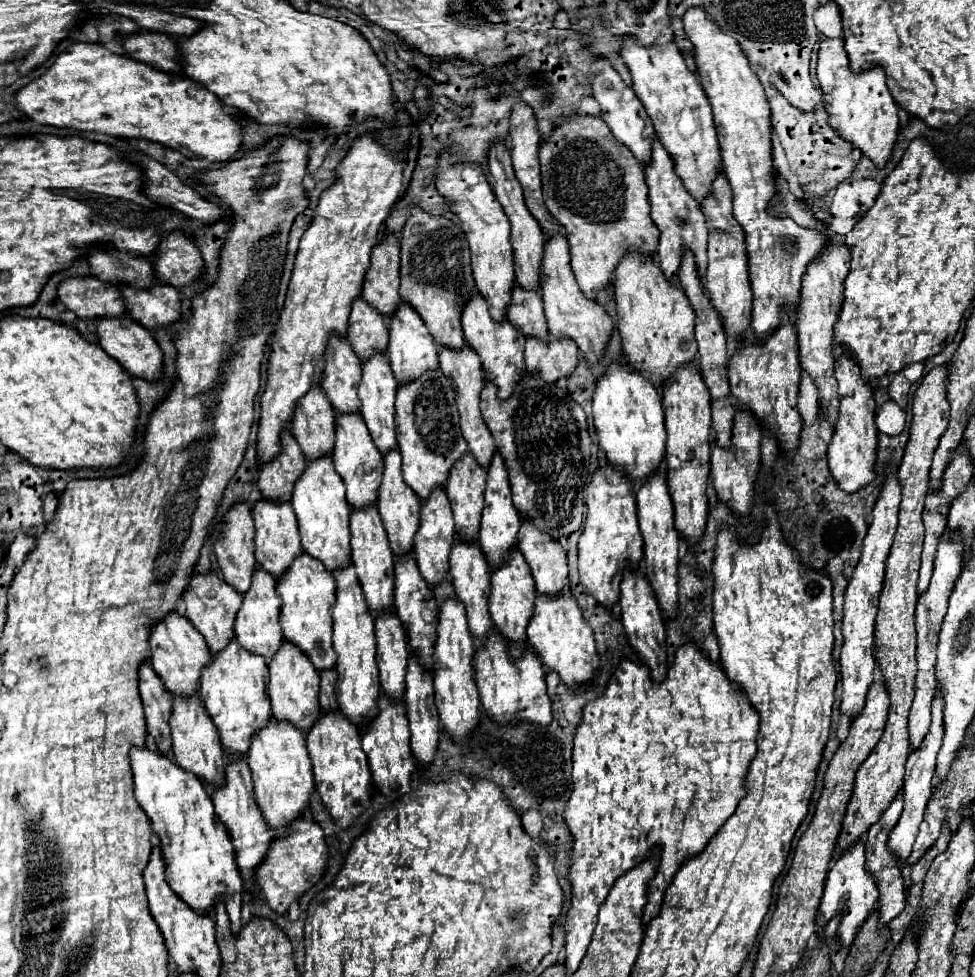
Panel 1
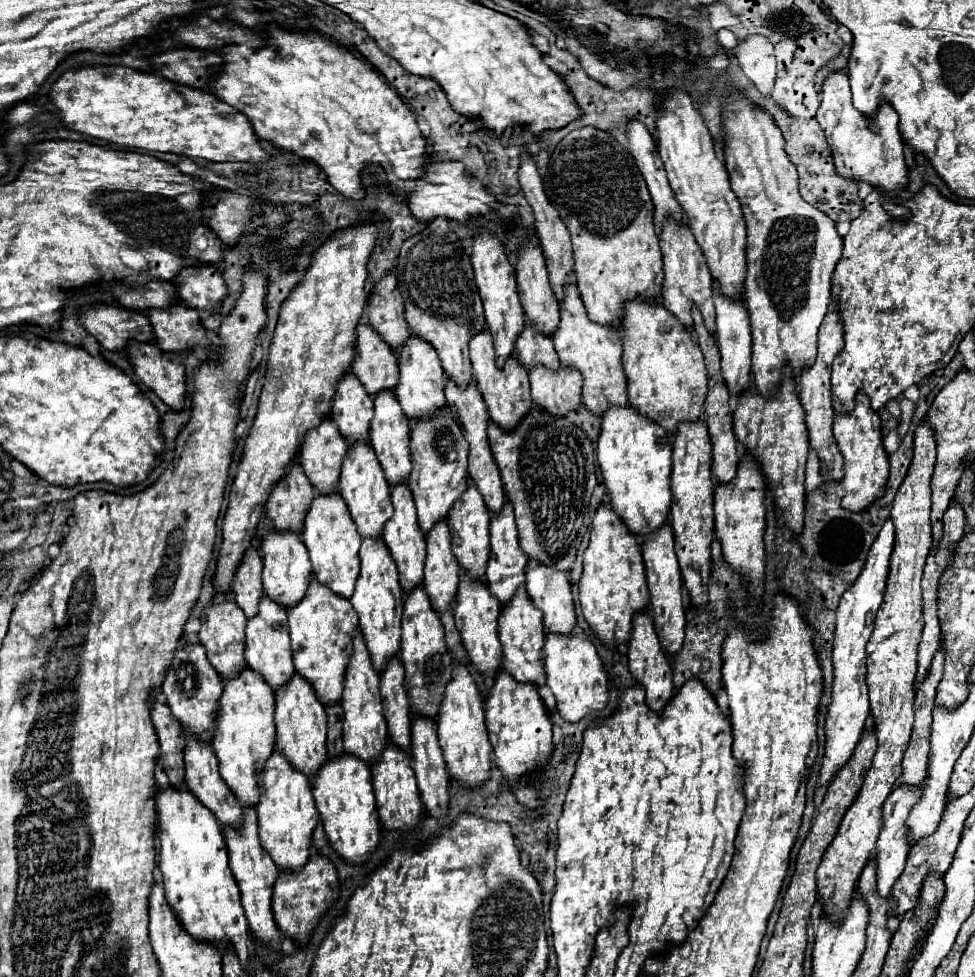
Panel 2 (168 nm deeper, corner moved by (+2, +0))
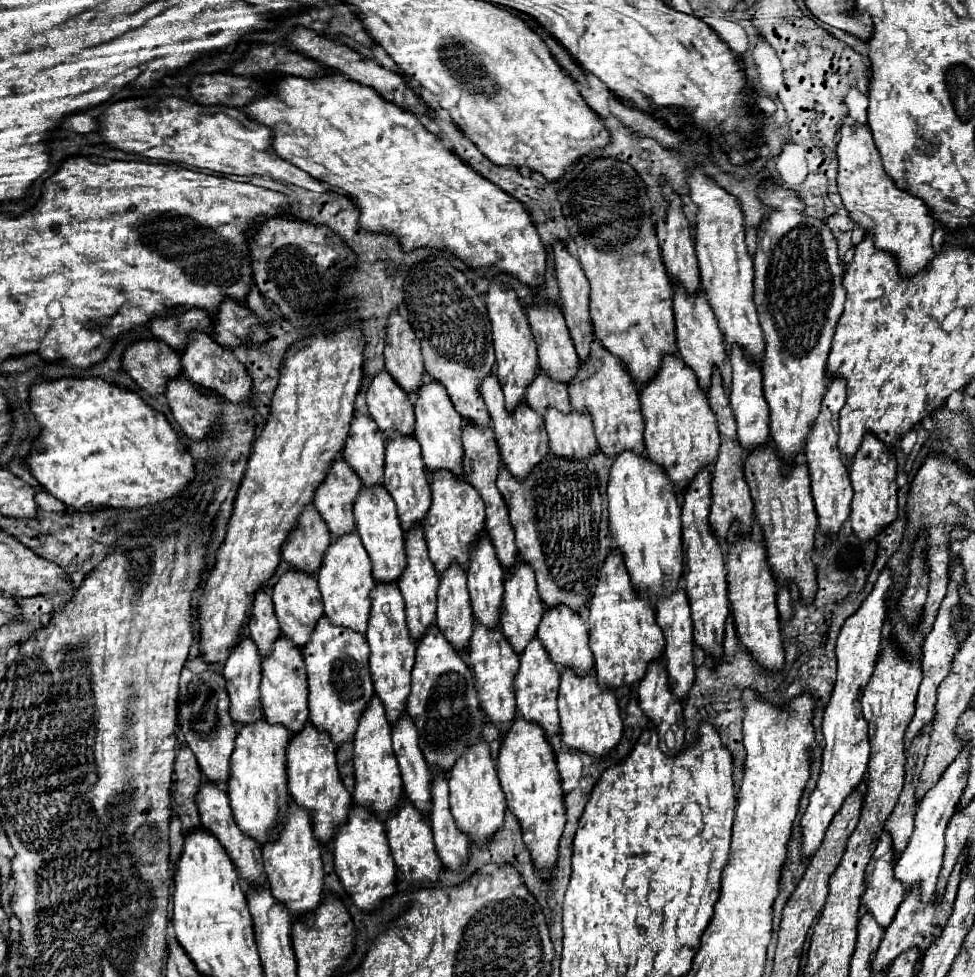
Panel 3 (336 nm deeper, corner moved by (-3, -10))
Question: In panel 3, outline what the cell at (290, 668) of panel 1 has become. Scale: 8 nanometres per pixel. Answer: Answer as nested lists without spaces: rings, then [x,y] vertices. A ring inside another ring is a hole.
[[[311,724],[305,730],[291,738],[287,748],[287,774],[289,774],[289,794],[293,802],[309,810],[313,822],[313,834],[321,844],[331,842],[331,826],[347,818],[347,806],[351,806],[351,794],[345,790],[335,762],[335,744],[327,738],[325,732],[315,730]]]

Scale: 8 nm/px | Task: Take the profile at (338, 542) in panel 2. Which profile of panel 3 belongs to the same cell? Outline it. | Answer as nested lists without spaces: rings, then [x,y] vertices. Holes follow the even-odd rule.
[[[347,534],[331,542],[325,552],[323,566],[317,572],[317,582],[323,594],[325,616],[329,618],[329,622],[365,634],[371,612],[371,590],[375,588],[375,580],[371,576],[369,554],[361,544],[359,534]]]

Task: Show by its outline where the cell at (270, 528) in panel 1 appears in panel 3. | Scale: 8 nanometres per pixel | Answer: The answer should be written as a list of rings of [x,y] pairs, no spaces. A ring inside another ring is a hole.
[[[291,570],[283,574],[273,588],[273,604],[283,636],[291,638],[291,642],[297,648],[303,648],[307,644],[307,638],[311,636],[311,630],[315,628],[315,622],[323,616],[323,600],[319,598],[319,588],[315,578],[299,570]]]

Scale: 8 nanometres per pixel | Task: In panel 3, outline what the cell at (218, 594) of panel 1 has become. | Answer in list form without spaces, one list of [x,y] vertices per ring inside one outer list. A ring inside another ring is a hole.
[[[243,638],[229,654],[223,678],[227,682],[227,692],[231,698],[231,718],[237,724],[257,722],[263,718],[263,706],[259,702],[259,682],[261,682],[261,658],[255,642]]]

